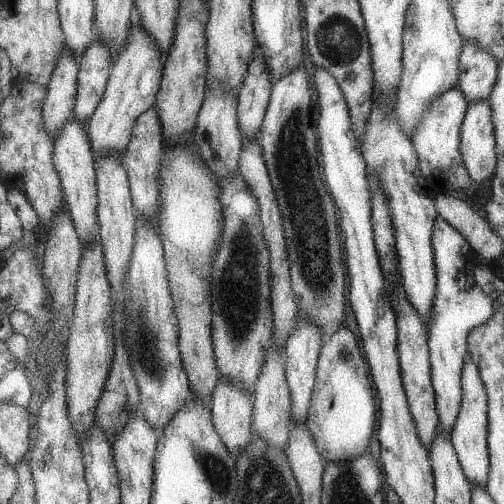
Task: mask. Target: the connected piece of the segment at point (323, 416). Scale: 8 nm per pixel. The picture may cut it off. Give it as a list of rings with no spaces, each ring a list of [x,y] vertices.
[[[345,325],[322,343],[305,426],[311,432],[319,456],[327,462],[355,460],[368,450],[377,398],[367,370],[357,338]]]

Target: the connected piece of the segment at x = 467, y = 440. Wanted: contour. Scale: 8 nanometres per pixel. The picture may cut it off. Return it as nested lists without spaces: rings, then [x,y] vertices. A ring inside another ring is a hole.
[[[469,356],[463,358],[463,364],[460,376],[461,400],[459,412],[455,417],[455,424],[449,432],[449,440],[455,449],[457,460],[461,465],[461,470],[465,474],[470,486],[483,486],[487,484],[487,473],[489,468],[489,456],[487,454],[486,436],[487,436],[487,398],[486,390],[479,378],[477,366]]]

